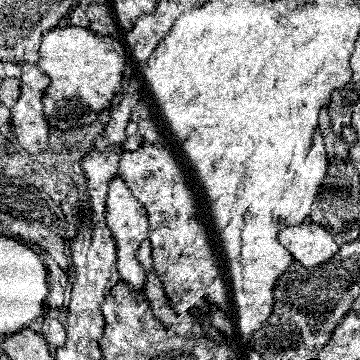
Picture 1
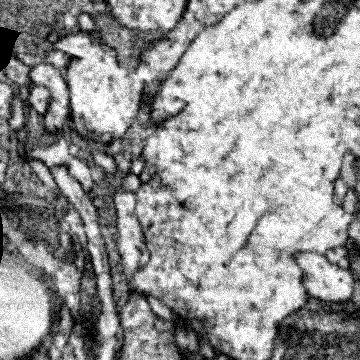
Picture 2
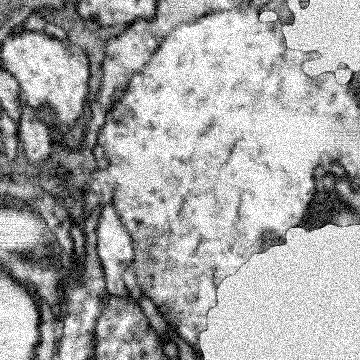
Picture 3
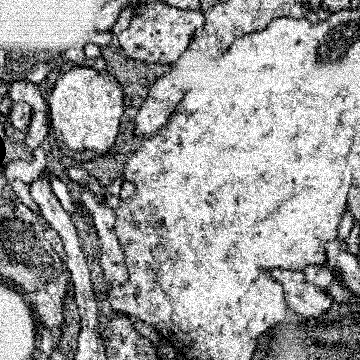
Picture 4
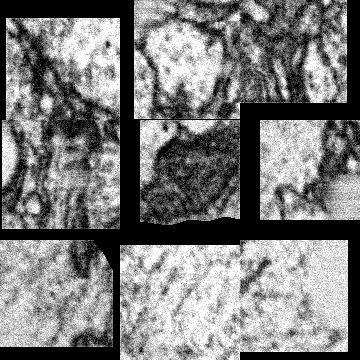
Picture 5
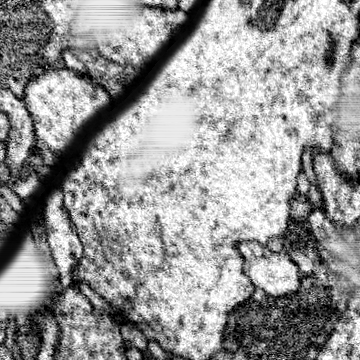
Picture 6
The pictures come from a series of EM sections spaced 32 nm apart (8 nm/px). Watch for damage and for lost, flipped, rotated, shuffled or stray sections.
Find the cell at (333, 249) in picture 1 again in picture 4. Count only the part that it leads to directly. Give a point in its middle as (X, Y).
(306, 299)

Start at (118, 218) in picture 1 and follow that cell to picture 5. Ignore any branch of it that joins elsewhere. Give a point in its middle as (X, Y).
(319, 84)

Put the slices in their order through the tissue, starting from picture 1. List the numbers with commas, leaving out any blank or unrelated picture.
1, 3, 5, 6, 2, 4

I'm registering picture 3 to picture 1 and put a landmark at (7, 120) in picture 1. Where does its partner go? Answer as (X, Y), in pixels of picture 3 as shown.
(12, 134)

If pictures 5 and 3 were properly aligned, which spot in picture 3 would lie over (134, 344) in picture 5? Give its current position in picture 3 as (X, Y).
(157, 247)

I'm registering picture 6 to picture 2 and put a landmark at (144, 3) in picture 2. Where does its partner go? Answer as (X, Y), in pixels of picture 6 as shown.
(130, 37)

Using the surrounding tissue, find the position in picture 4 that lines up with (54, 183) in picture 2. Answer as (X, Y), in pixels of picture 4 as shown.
(33, 202)

